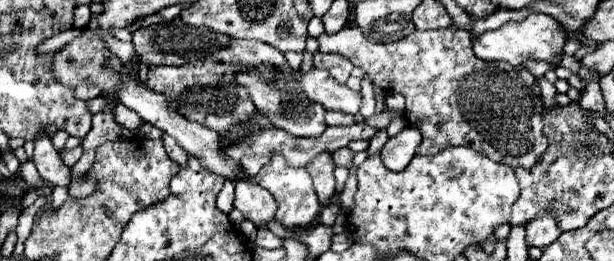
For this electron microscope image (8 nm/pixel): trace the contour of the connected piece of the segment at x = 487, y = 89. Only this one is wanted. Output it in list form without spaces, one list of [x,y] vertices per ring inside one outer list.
[[[345,27],[335,35],[323,33],[317,41],[321,53],[343,55],[353,65],[359,65],[375,85],[399,91],[405,97],[405,119],[423,135],[417,155],[437,155],[447,147],[463,145],[483,153],[495,163],[503,163],[513,169],[531,169],[549,147],[549,141],[543,135],[543,101],[521,81],[513,65],[485,63],[483,59],[477,59],[471,49],[471,35],[465,29],[447,27],[435,31],[413,31],[401,41],[371,43],[361,35],[359,27]]]

